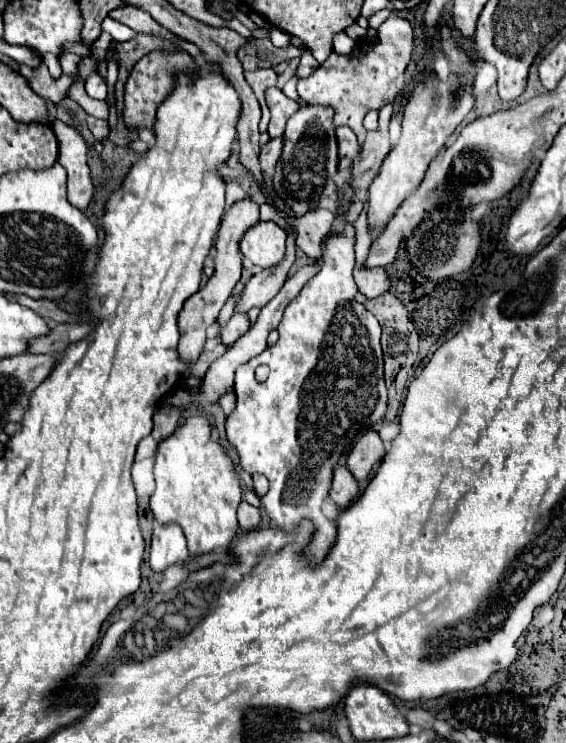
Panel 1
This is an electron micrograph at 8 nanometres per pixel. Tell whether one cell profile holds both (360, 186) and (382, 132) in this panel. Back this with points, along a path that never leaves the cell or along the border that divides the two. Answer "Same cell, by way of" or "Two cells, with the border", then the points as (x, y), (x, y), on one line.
Same cell, by way of (358, 178)

